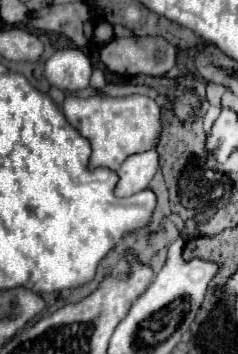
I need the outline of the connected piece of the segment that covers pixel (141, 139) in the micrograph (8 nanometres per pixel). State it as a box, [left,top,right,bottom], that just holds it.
[63,96,161,170]

